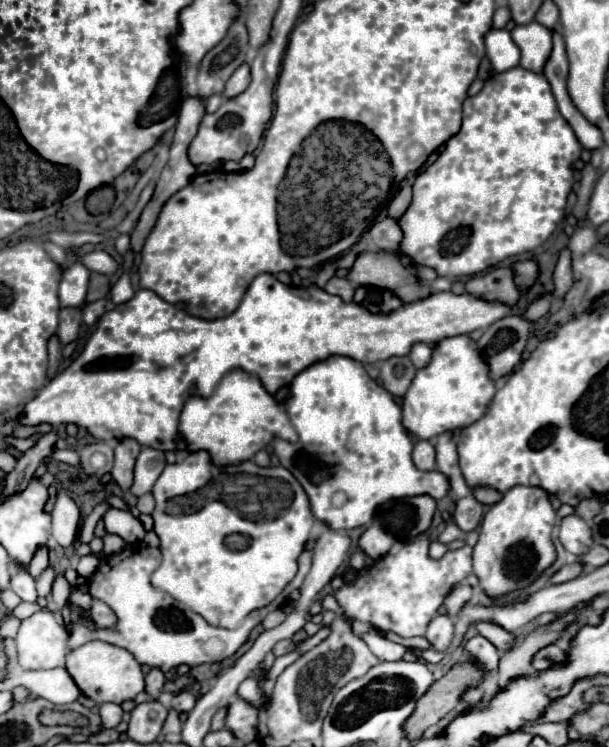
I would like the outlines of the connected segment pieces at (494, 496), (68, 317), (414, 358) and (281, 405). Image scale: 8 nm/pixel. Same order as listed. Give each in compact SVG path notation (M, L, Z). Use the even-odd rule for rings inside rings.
M473 488L473 496L481 504L497 504L497 500L501 500L501 492L493 488Z
M61 308L59 330L57 330L57 338L61 346L67 346L77 338L79 324L81 324L81 308Z
M415 344L411 348L411 362L417 366L417 368L425 368L425 364L429 364L431 356L433 356L433 346L429 344Z
M245 370L229 372L207 398L189 390L179 416L179 434L187 442L189 452L205 450L213 456L213 464L241 464L241 460L251 460L259 450L267 448L275 436L289 442L297 440L285 412L285 402L279 402L257 376Z

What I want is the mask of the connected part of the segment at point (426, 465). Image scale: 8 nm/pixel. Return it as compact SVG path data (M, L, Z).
M419 440L413 448L413 464L419 470L435 470L435 448L429 440Z

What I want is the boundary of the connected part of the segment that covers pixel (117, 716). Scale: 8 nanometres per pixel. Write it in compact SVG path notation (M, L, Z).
M101 704L99 716L101 716L101 722L105 728L115 728L121 722L123 710L119 704Z

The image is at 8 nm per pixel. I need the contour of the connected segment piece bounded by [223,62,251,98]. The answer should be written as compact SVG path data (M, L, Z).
M245 62L245 64L241 64L235 72L233 72L233 76L227 80L227 86L225 86L225 98L233 98L233 96L237 96L237 94L241 94L247 86L249 86L249 80L251 80L251 68L249 68L249 64Z

